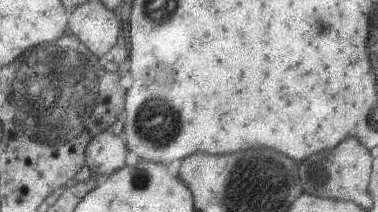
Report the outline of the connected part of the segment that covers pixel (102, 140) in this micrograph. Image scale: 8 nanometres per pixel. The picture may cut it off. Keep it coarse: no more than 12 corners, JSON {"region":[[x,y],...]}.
{"region":[[107,129],[86,147],[87,167],[97,176],[126,166],[128,147]]}

